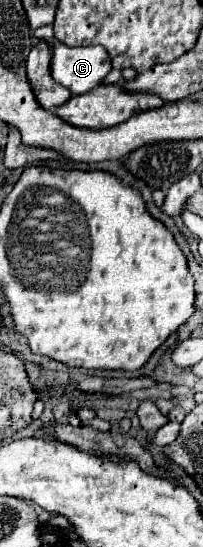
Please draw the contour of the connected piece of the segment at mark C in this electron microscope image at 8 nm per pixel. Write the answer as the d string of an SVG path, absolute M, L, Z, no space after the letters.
M52 39L54 55L50 61L50 71L56 83L70 89L72 95L82 95L98 87L104 77L112 71L110 57L106 49L94 47L66 47L64 43Z

